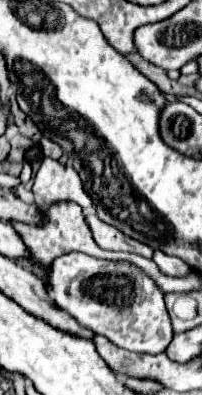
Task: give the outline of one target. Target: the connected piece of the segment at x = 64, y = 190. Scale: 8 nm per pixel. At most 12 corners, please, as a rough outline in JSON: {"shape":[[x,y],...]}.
{"shape":[[45,158],[35,174],[39,208],[57,202],[93,206],[79,174]]}

